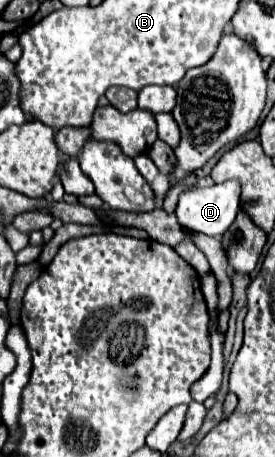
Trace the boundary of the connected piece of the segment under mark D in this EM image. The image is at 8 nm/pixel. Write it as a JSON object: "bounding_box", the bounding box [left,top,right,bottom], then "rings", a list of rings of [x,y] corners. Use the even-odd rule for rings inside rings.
{"bounding_box":[176,180,240,238],"rings":[[[228,180],[224,184],[214,184],[210,188],[192,188],[180,194],[176,216],[178,222],[194,232],[220,238],[236,220],[236,214],[240,212],[240,182]]]}

